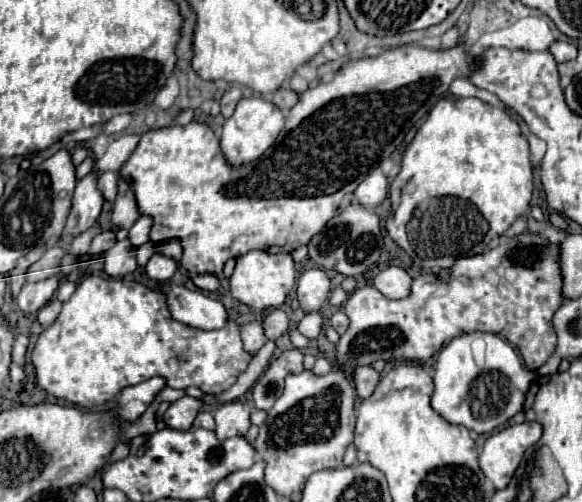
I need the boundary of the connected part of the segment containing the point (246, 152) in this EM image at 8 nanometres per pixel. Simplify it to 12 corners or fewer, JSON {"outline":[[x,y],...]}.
{"outline":[[241,98],[225,120],[229,166],[257,160],[283,130],[283,112]]}

